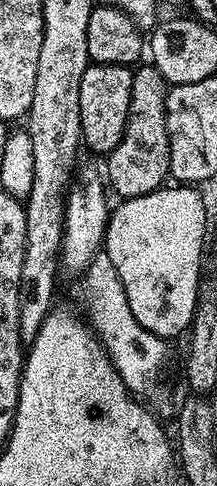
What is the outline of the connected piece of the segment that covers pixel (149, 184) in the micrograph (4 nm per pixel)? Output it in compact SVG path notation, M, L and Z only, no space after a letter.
M139 64L134 69L128 119L120 143L105 158L104 177L119 198L139 197L163 188L170 177L170 136L166 130L166 94L168 83L153 64Z

